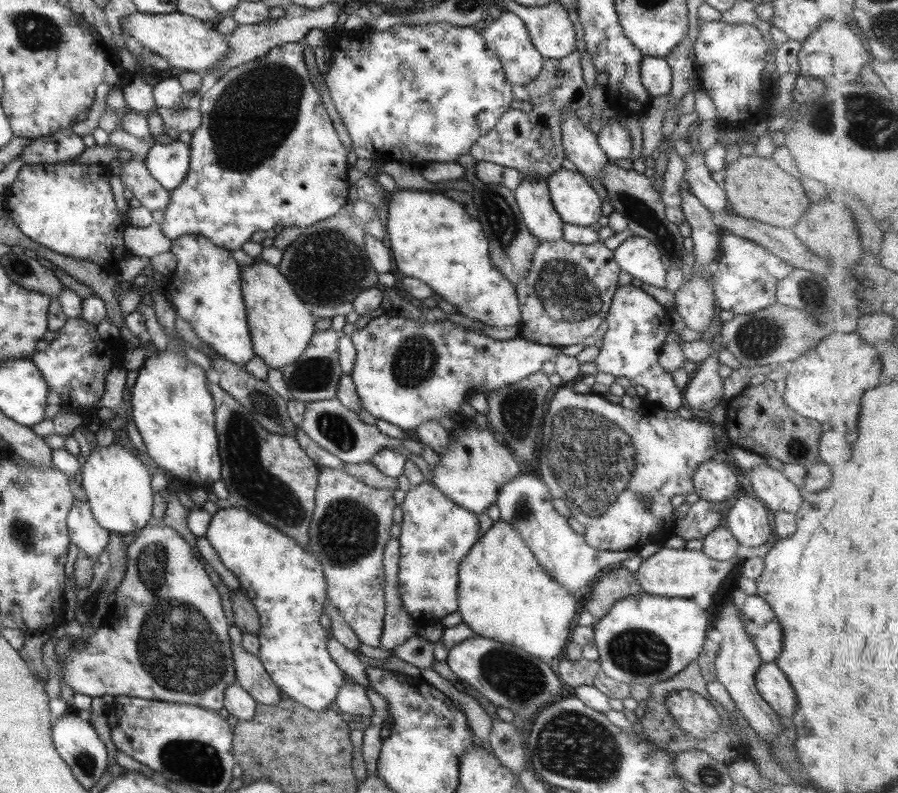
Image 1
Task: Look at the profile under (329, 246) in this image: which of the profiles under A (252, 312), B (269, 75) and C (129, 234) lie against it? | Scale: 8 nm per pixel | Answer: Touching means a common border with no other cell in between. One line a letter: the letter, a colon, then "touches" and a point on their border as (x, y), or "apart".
A: touches (291, 287)
B: touches (319, 220)
C: apart

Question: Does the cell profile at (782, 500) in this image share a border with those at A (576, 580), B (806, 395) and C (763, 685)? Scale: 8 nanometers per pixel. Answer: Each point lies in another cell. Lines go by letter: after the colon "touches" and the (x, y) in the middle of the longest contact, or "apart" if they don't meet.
A: apart
B: apart
C: apart

